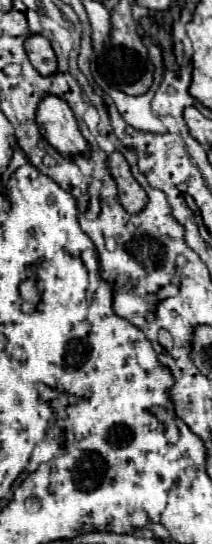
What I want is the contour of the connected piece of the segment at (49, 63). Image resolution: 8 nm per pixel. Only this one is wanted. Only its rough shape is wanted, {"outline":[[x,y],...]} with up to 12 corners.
{"outline":[[30,34],[24,48],[40,74],[56,72],[56,56],[48,38]]}

